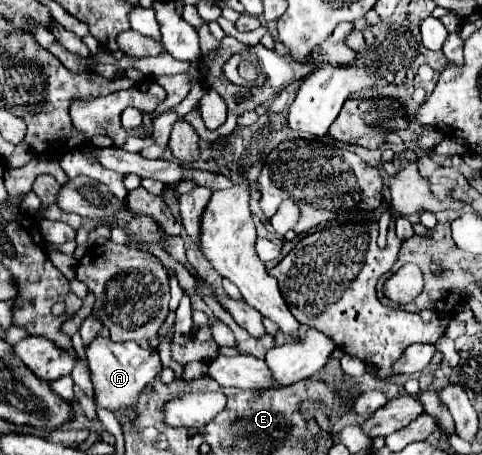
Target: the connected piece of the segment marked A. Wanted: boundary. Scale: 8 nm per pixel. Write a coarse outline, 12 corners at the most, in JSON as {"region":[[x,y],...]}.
{"region":[[94,337],[86,347],[94,399],[136,419],[162,371],[156,351]]}

